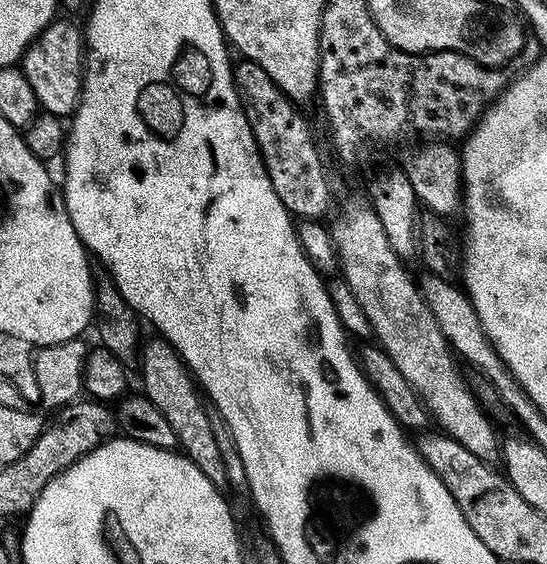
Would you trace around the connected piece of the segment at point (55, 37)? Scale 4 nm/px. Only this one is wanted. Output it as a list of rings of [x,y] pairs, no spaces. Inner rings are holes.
[[[54,19],[52,24],[33,41],[19,61],[31,90],[35,90],[38,105],[50,116],[72,117],[81,101],[81,84],[85,74],[87,49],[80,27],[76,28],[69,20]]]

